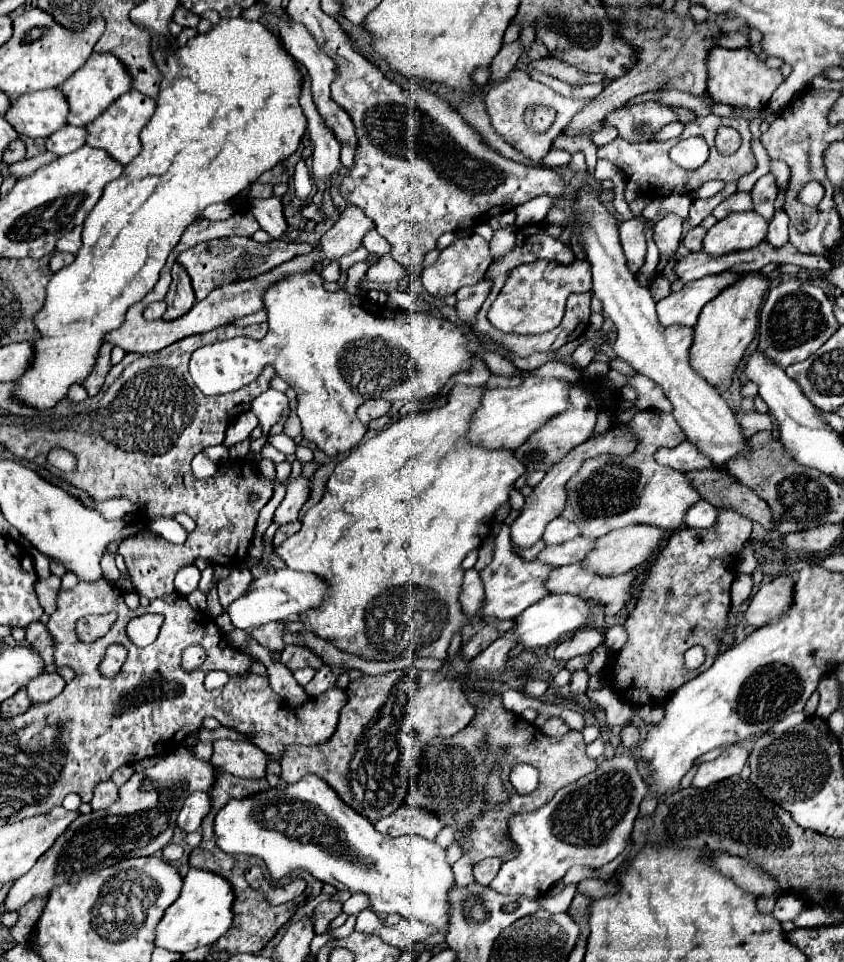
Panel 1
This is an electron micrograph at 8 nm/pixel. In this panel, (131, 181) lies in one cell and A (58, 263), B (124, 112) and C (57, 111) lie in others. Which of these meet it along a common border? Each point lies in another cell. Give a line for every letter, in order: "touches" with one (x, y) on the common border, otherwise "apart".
A: touches (66, 266)
B: touches (140, 133)
C: apart

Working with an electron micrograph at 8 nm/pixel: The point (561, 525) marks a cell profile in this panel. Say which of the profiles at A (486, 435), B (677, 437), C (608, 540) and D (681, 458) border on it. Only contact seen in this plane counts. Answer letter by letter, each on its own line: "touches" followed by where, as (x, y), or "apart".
A: apart
B: touches (573, 521)
C: apart
D: apart

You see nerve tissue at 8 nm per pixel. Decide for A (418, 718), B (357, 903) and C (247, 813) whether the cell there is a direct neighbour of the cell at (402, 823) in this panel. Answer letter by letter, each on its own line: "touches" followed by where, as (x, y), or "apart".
A: touches (390, 814)
B: apart
C: touches (402, 835)

